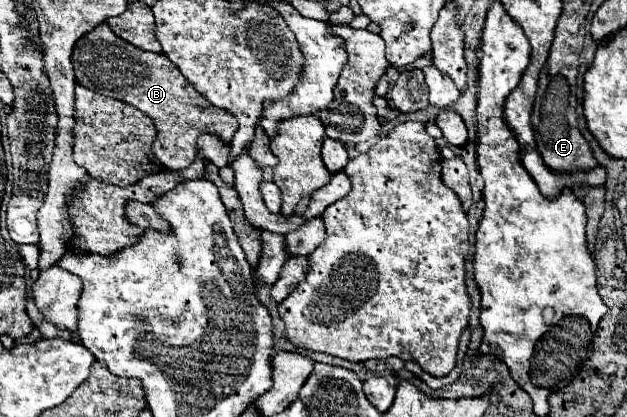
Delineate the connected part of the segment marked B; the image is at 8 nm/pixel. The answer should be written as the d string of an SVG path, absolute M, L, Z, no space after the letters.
M106 22L82 36L72 54L76 80L80 86L100 92L108 98L132 104L158 126L154 154L168 170L182 170L196 158L196 140L200 134L214 134L230 144L238 128L236 118L204 100L200 92L182 76L182 72L164 54L140 50L118 38Z

